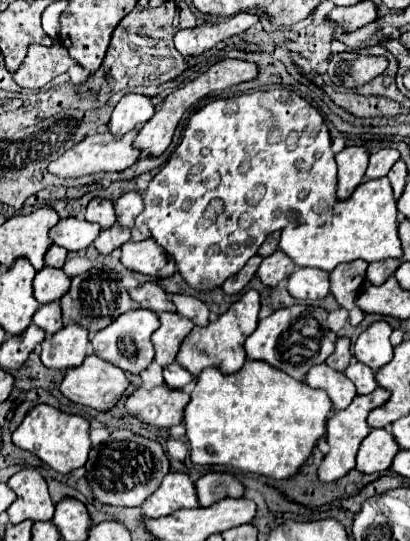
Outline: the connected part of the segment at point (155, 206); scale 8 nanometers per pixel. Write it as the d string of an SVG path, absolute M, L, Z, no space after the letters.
M272 88L212 100L190 116L182 142L152 178L144 192L144 212L138 216L138 224L146 224L156 244L174 258L176 270L190 288L214 290L258 252L268 234L288 224L322 226L332 216L336 162L330 144L332 138L322 116L292 90Z

